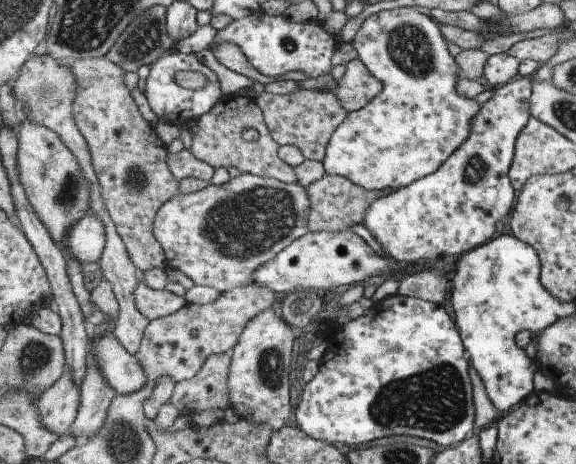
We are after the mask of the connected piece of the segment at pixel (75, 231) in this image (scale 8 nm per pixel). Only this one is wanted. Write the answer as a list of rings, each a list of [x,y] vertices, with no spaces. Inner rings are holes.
[[[87,213],[77,221],[69,224],[66,237],[60,241],[62,249],[66,249],[66,257],[81,264],[97,262],[104,246],[105,234],[101,222]]]

